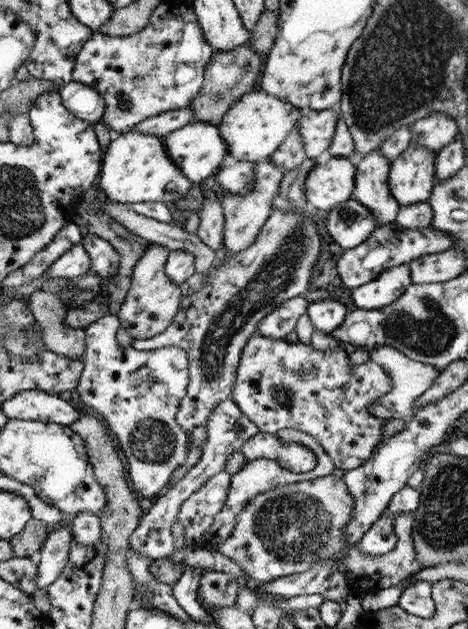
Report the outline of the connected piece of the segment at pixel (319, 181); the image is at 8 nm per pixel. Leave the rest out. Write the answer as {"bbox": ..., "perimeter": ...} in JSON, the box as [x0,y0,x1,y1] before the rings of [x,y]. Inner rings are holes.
{"bbox":[305,157,357,212],"perimeter":[[[332,157],[325,164],[316,164],[305,179],[307,201],[329,212],[352,198],[356,177],[357,167],[349,157]]]}

